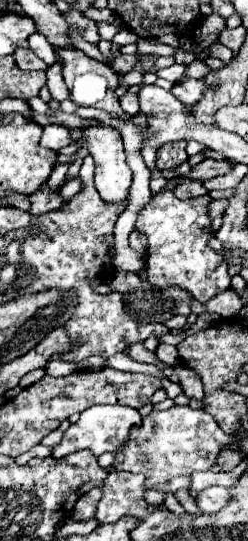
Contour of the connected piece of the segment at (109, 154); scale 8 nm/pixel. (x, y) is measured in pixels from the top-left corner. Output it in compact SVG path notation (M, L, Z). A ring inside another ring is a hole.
M102 123L98 127L86 127L78 143L80 147L88 147L96 161L96 189L100 197L110 205L124 203L132 183L132 171L126 163L120 133Z

